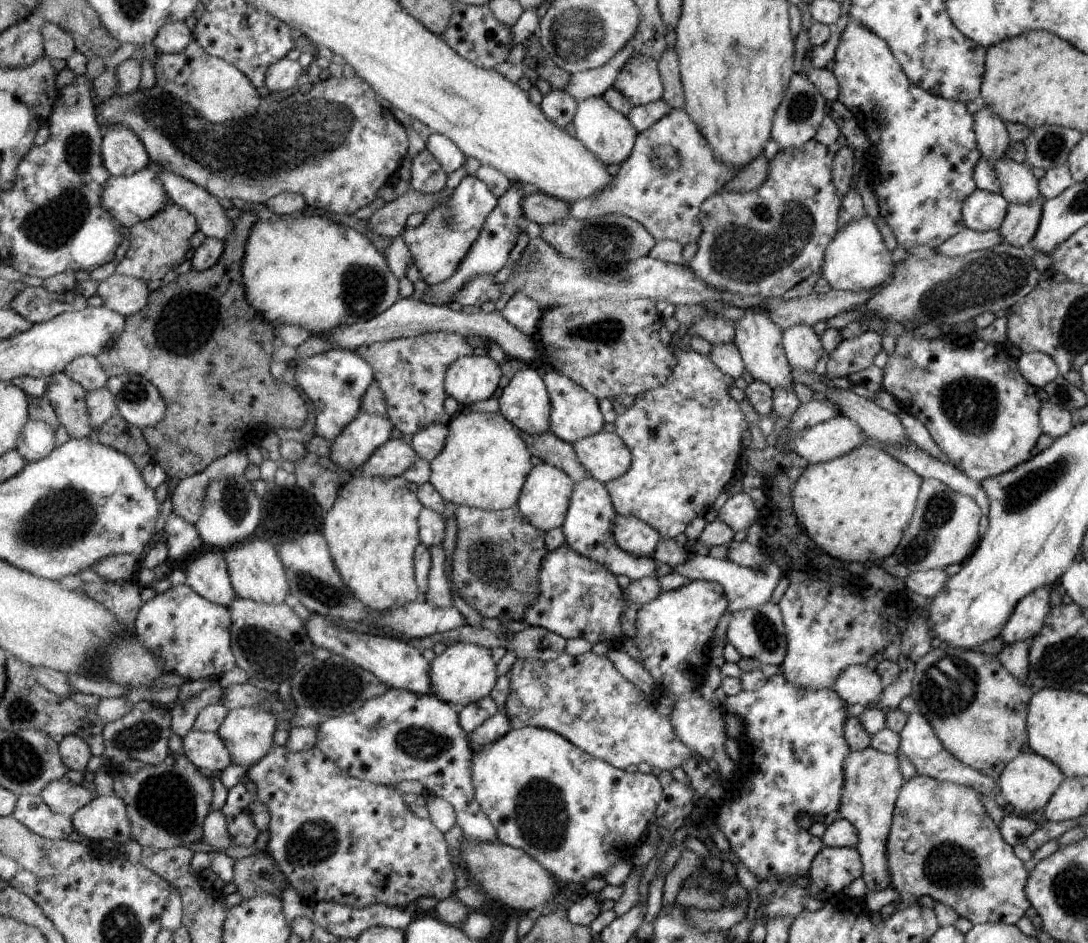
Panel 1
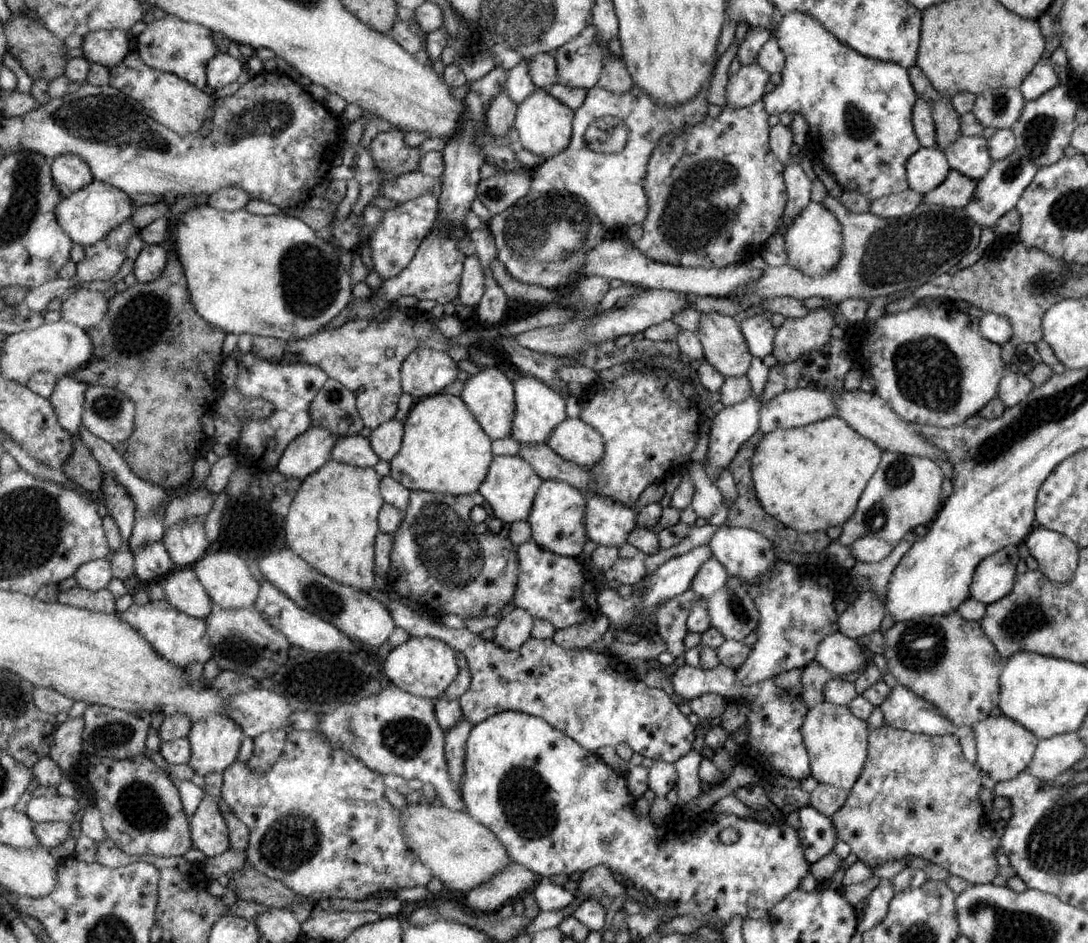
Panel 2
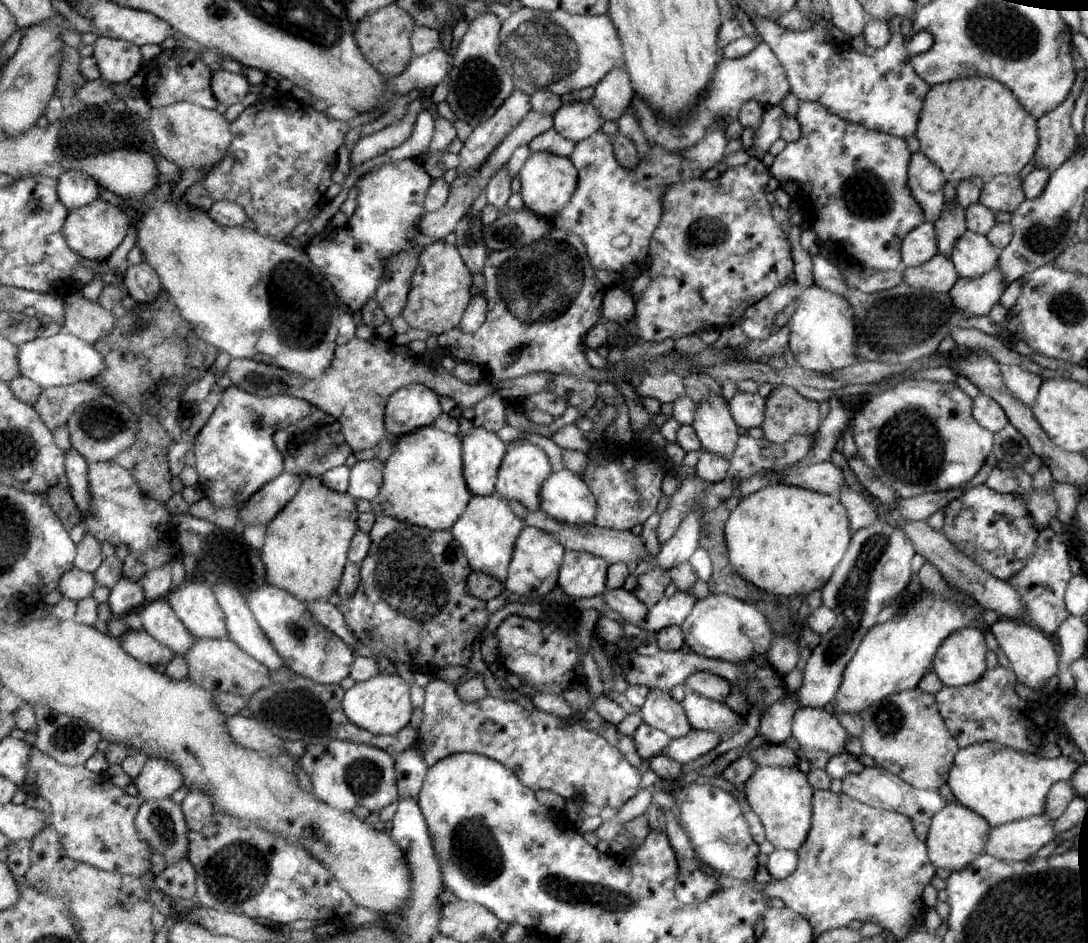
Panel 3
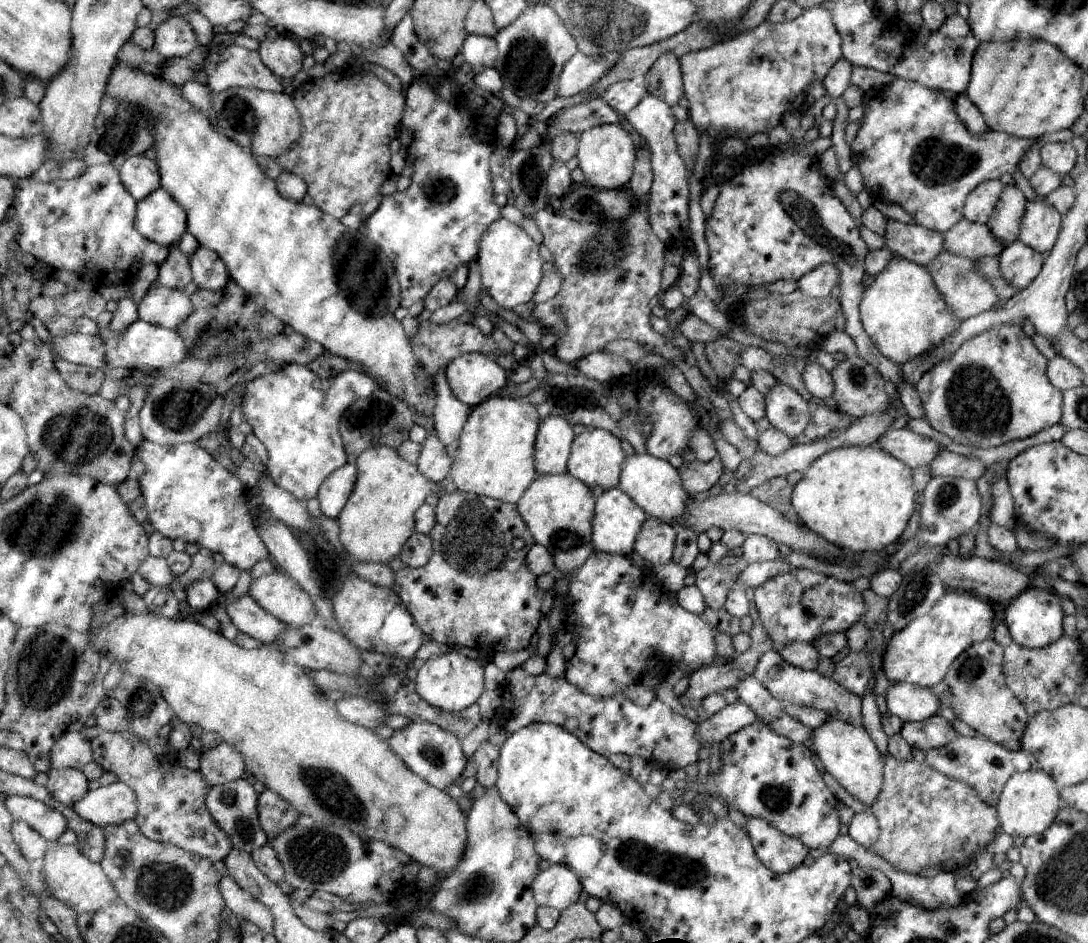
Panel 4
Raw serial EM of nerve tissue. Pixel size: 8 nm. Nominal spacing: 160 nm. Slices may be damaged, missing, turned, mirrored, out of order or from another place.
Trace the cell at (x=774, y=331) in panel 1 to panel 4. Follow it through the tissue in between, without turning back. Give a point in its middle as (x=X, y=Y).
(x=786, y=411)

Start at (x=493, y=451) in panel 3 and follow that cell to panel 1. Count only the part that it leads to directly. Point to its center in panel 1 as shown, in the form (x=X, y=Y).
(x=527, y=402)

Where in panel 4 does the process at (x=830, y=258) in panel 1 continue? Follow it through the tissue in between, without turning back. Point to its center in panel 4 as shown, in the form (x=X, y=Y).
(x=905, y=315)

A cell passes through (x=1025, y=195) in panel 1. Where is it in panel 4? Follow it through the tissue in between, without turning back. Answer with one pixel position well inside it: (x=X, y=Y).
(x=1040, y=224)

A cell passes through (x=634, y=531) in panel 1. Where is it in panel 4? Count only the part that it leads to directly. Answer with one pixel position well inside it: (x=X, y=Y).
(x=656, y=543)

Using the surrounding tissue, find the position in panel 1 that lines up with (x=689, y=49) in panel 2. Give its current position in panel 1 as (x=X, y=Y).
(x=753, y=74)

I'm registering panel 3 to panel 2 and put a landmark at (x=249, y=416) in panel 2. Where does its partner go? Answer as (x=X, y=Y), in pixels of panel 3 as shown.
(x=228, y=440)

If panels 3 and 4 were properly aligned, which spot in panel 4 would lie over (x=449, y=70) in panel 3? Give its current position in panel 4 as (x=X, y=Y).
(x=505, y=42)

